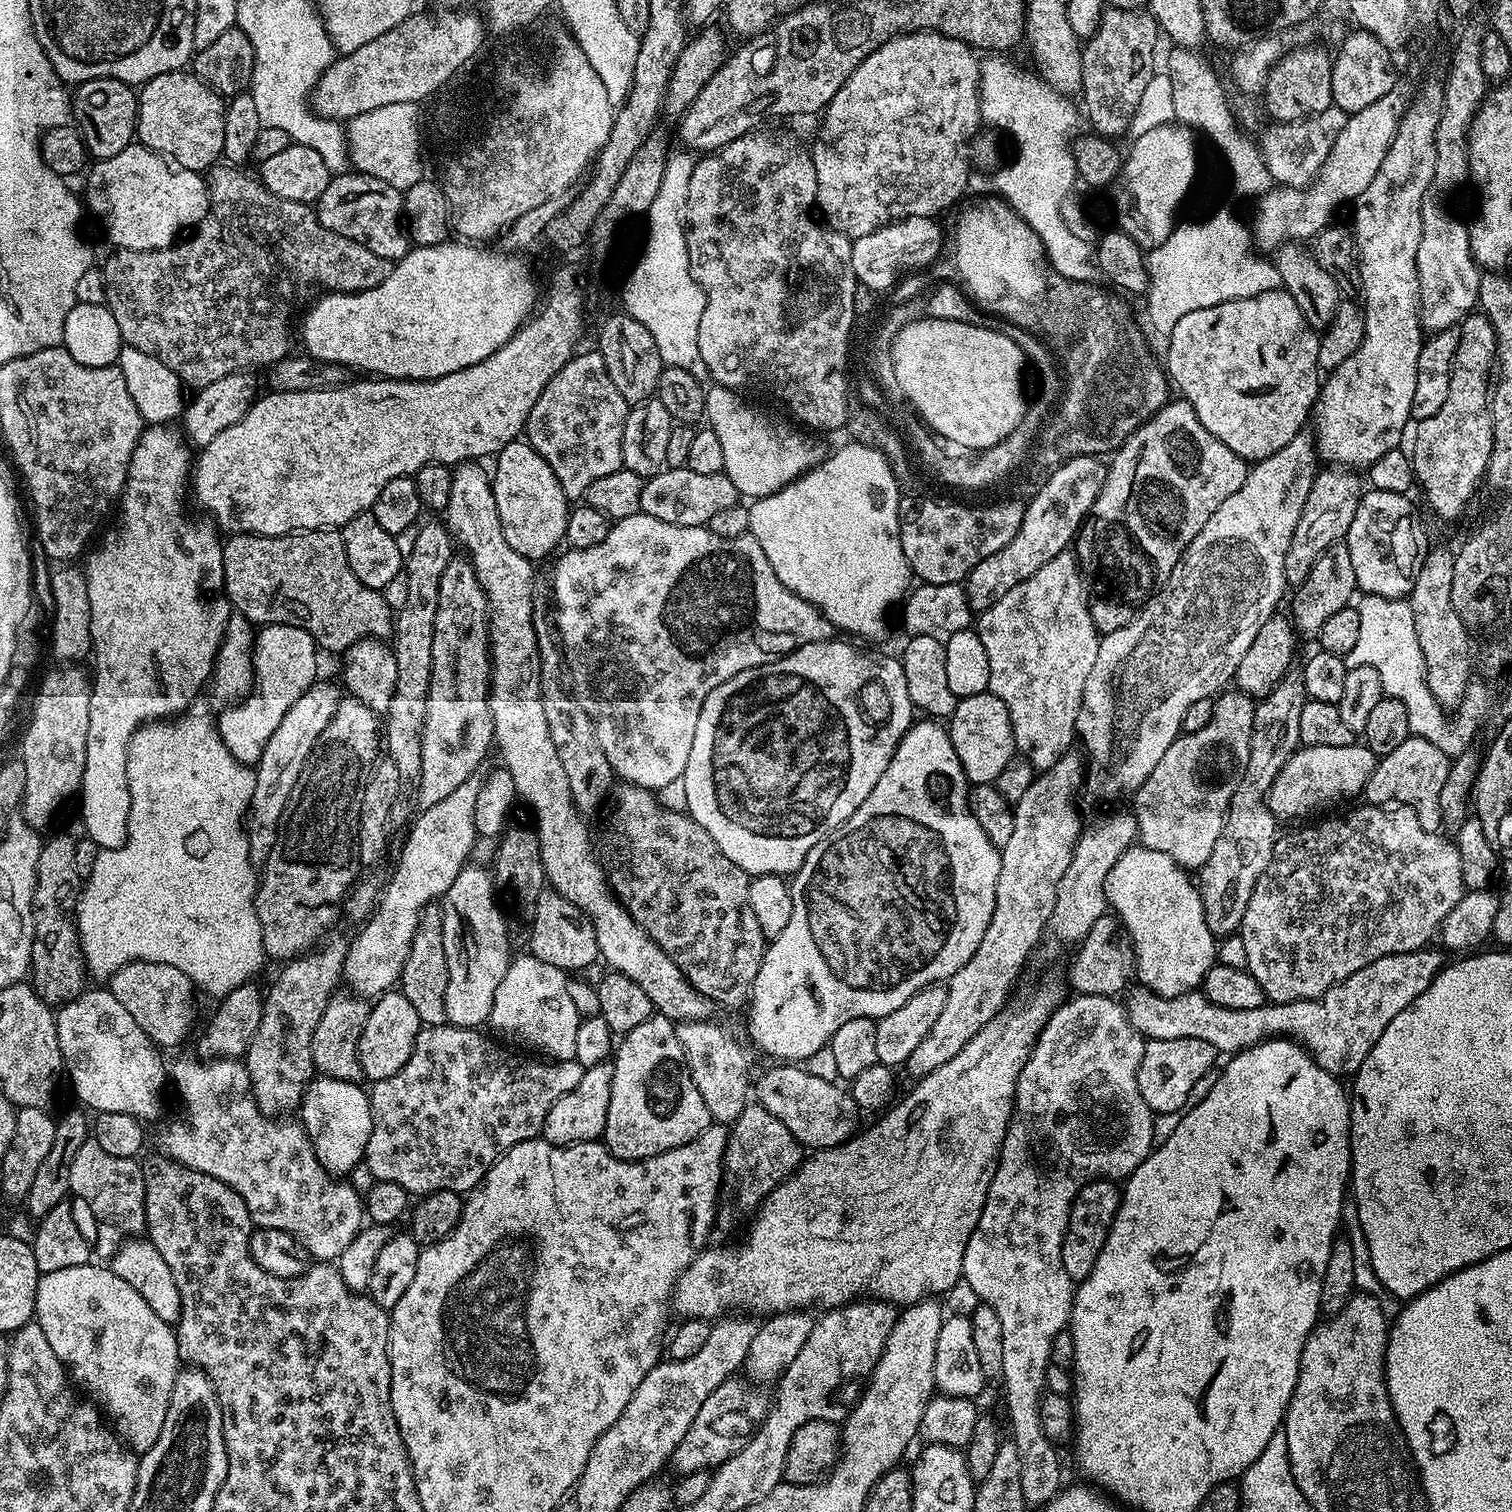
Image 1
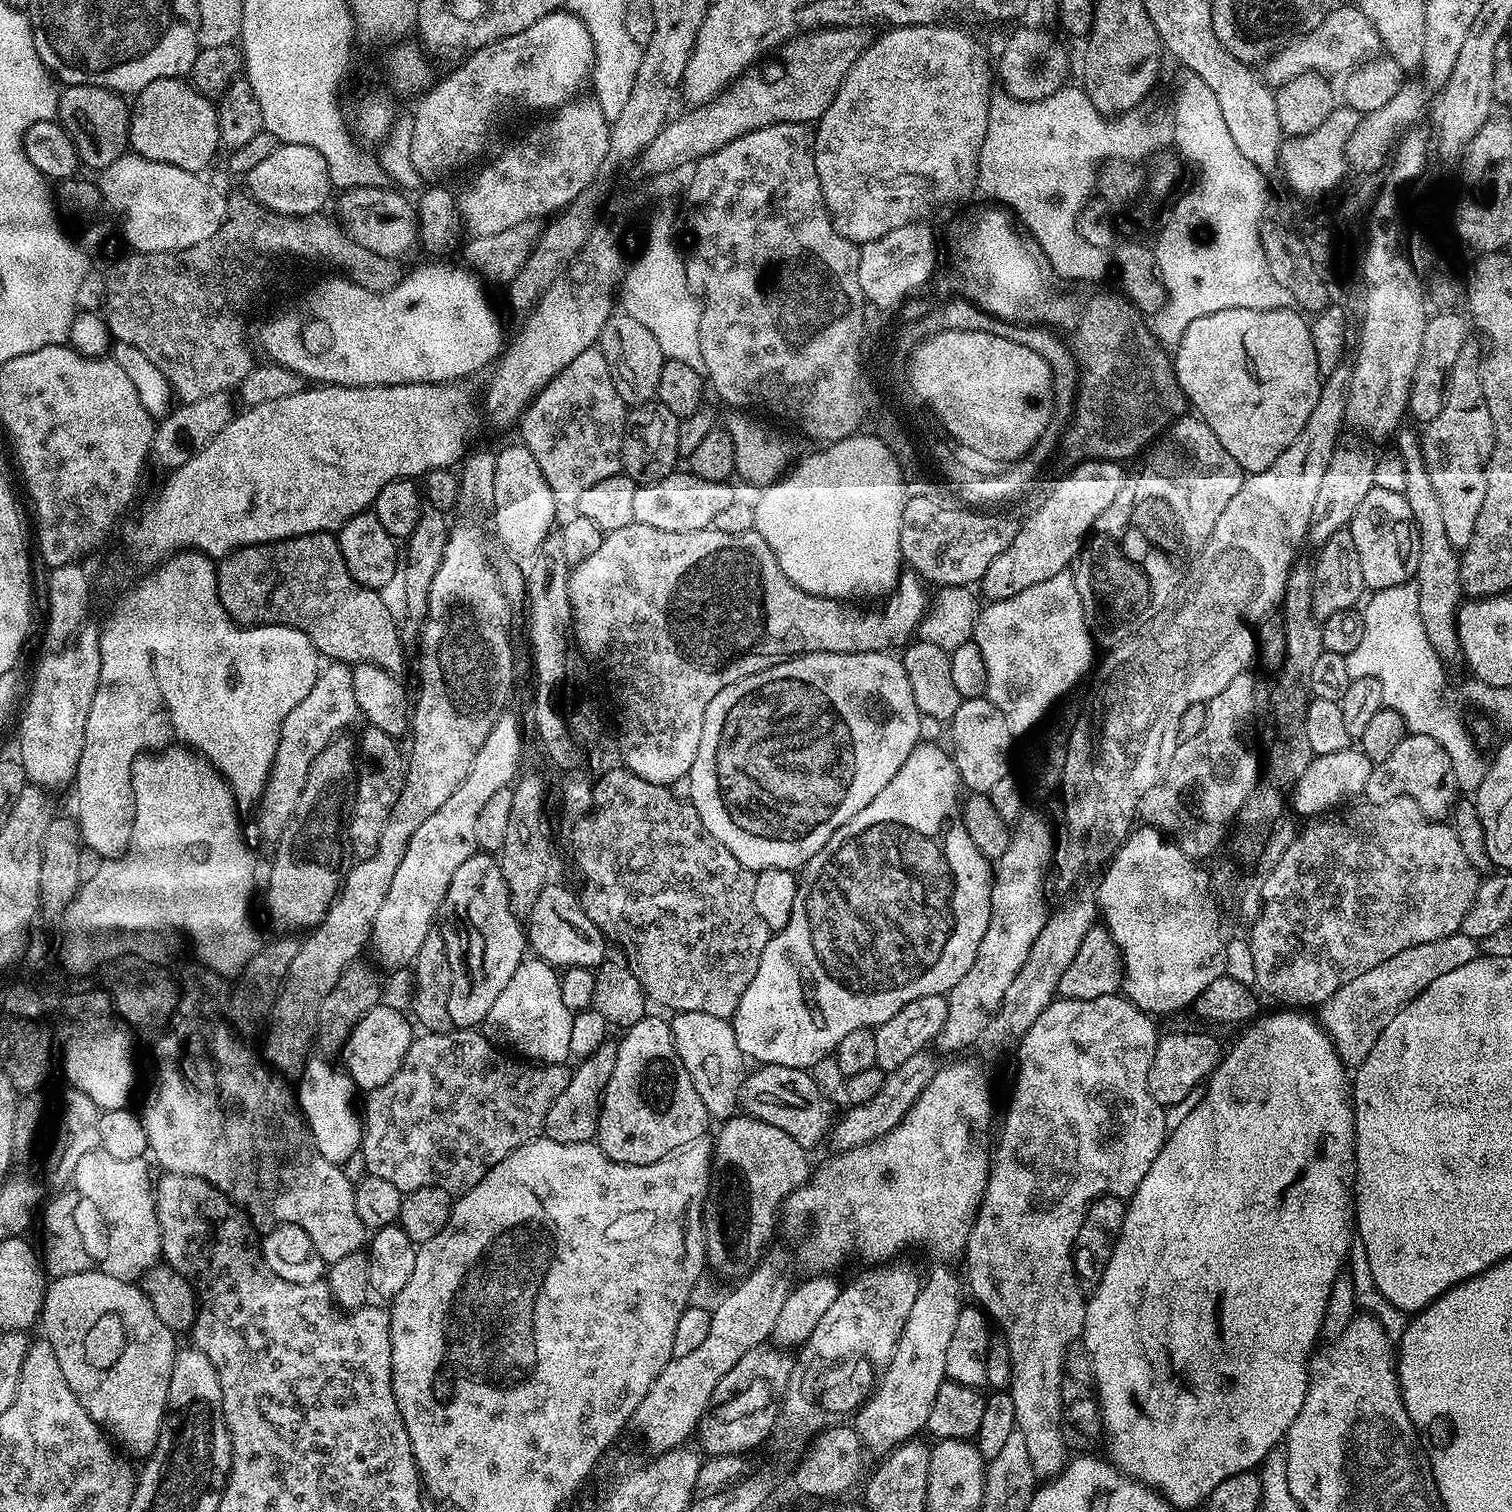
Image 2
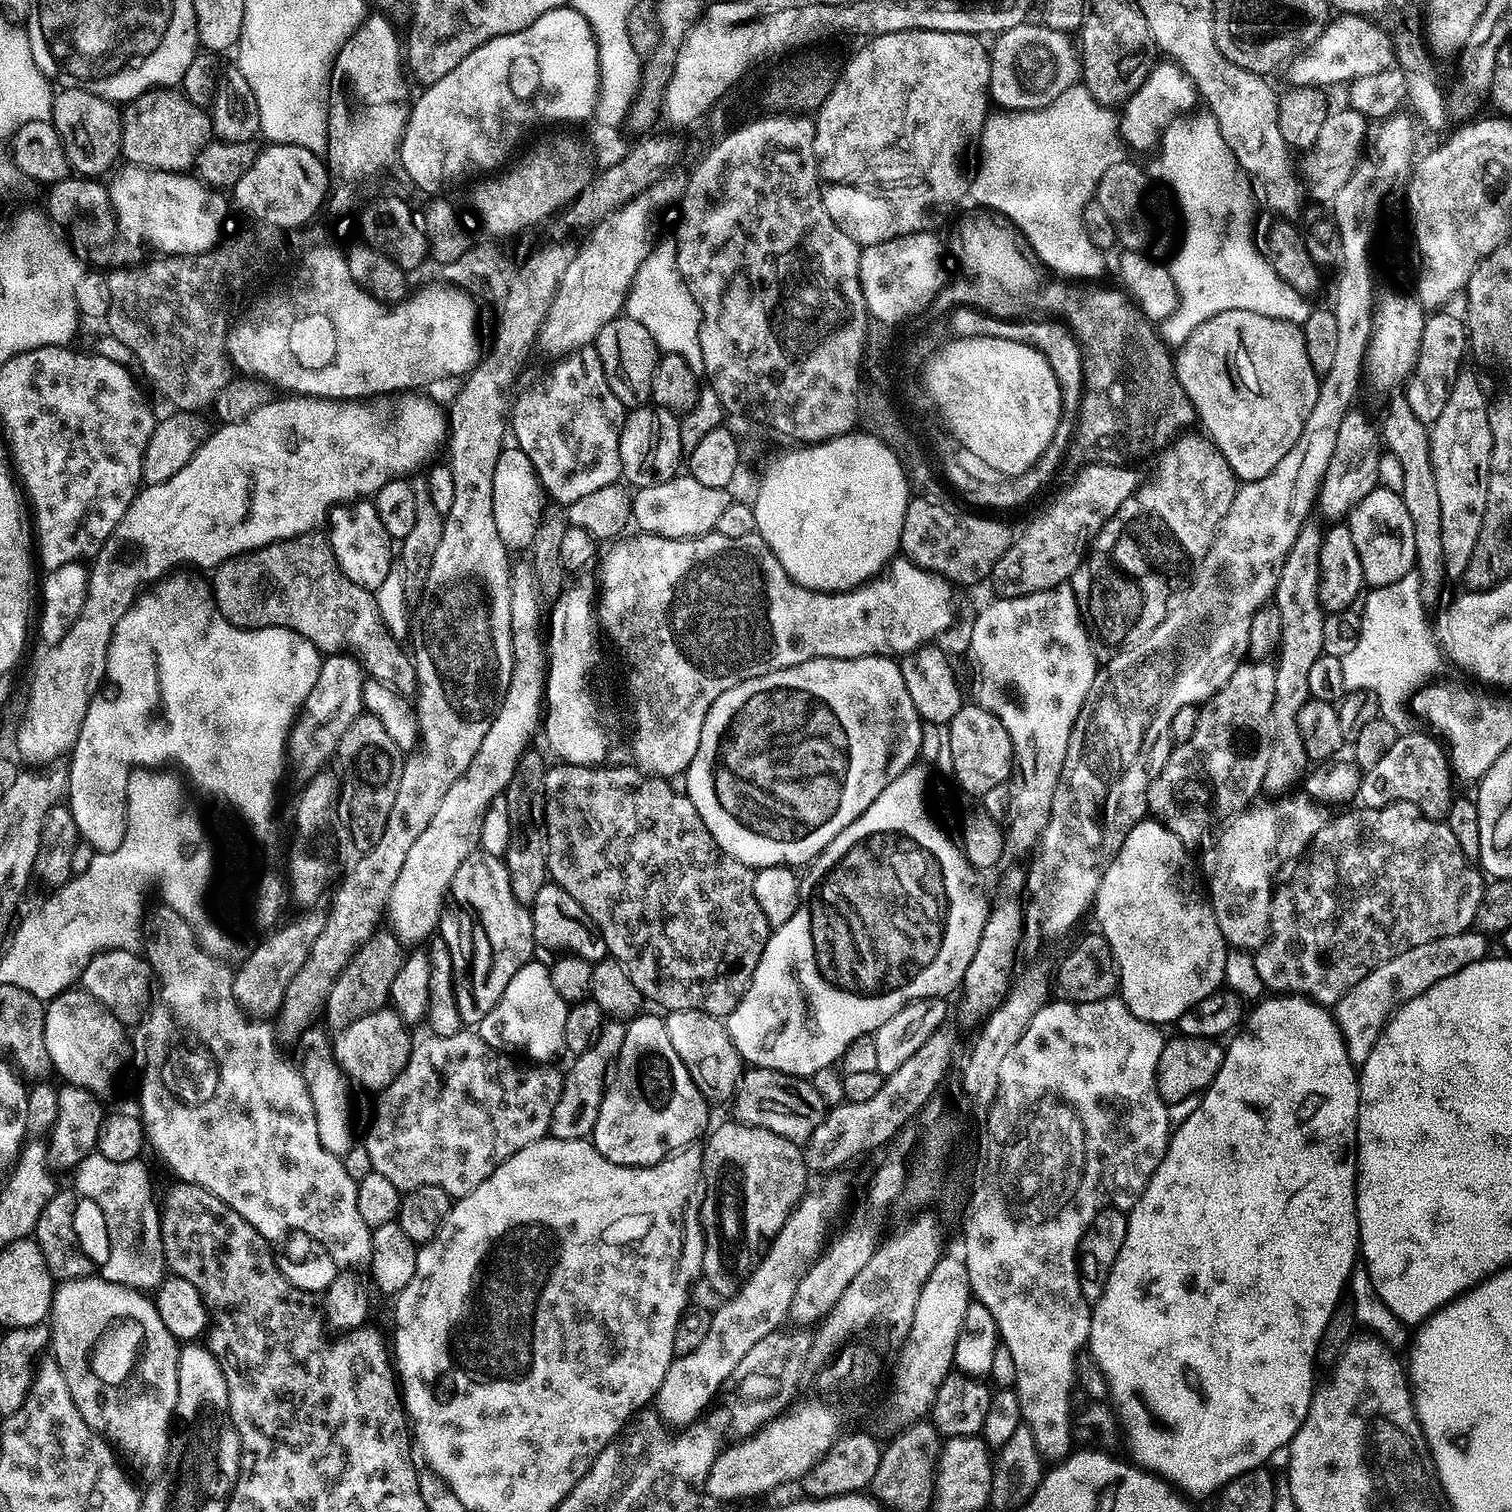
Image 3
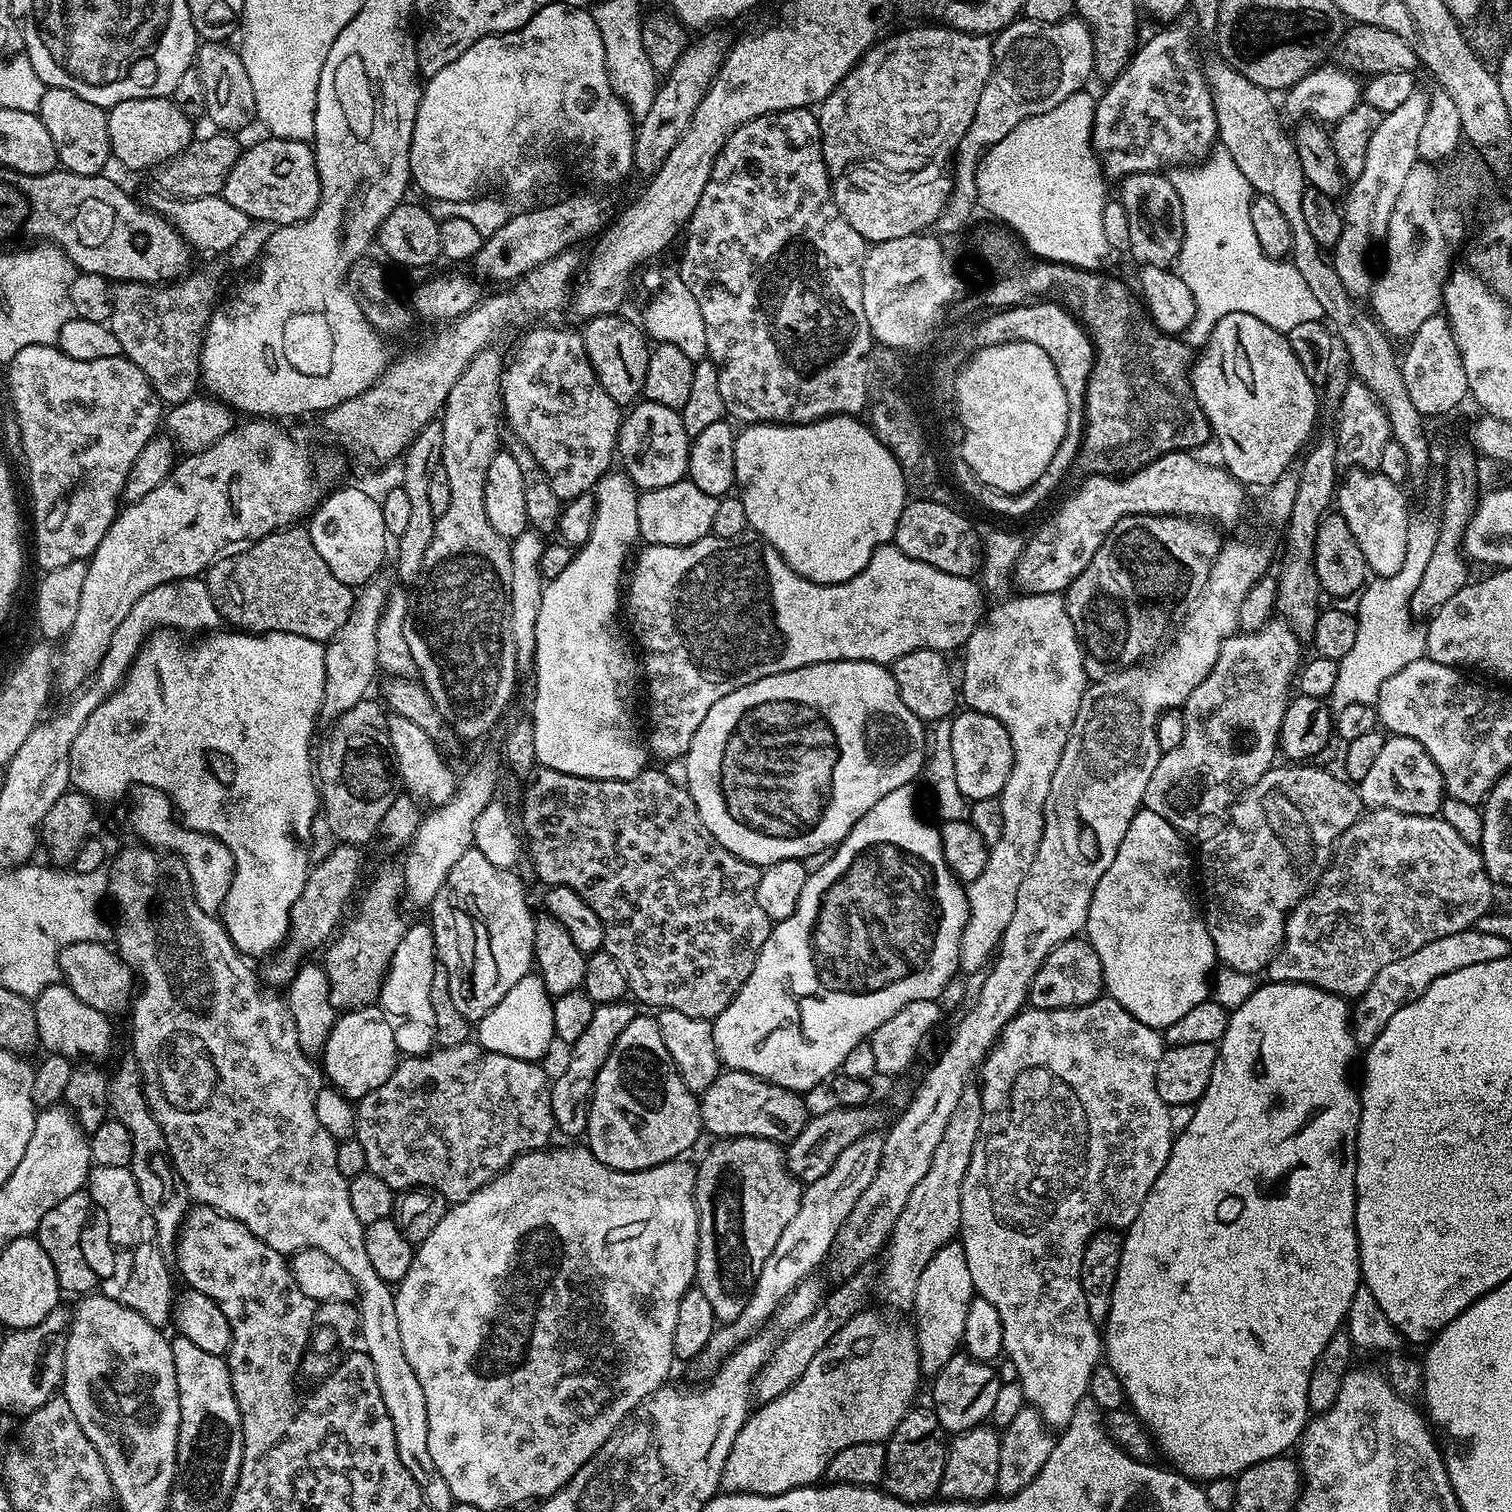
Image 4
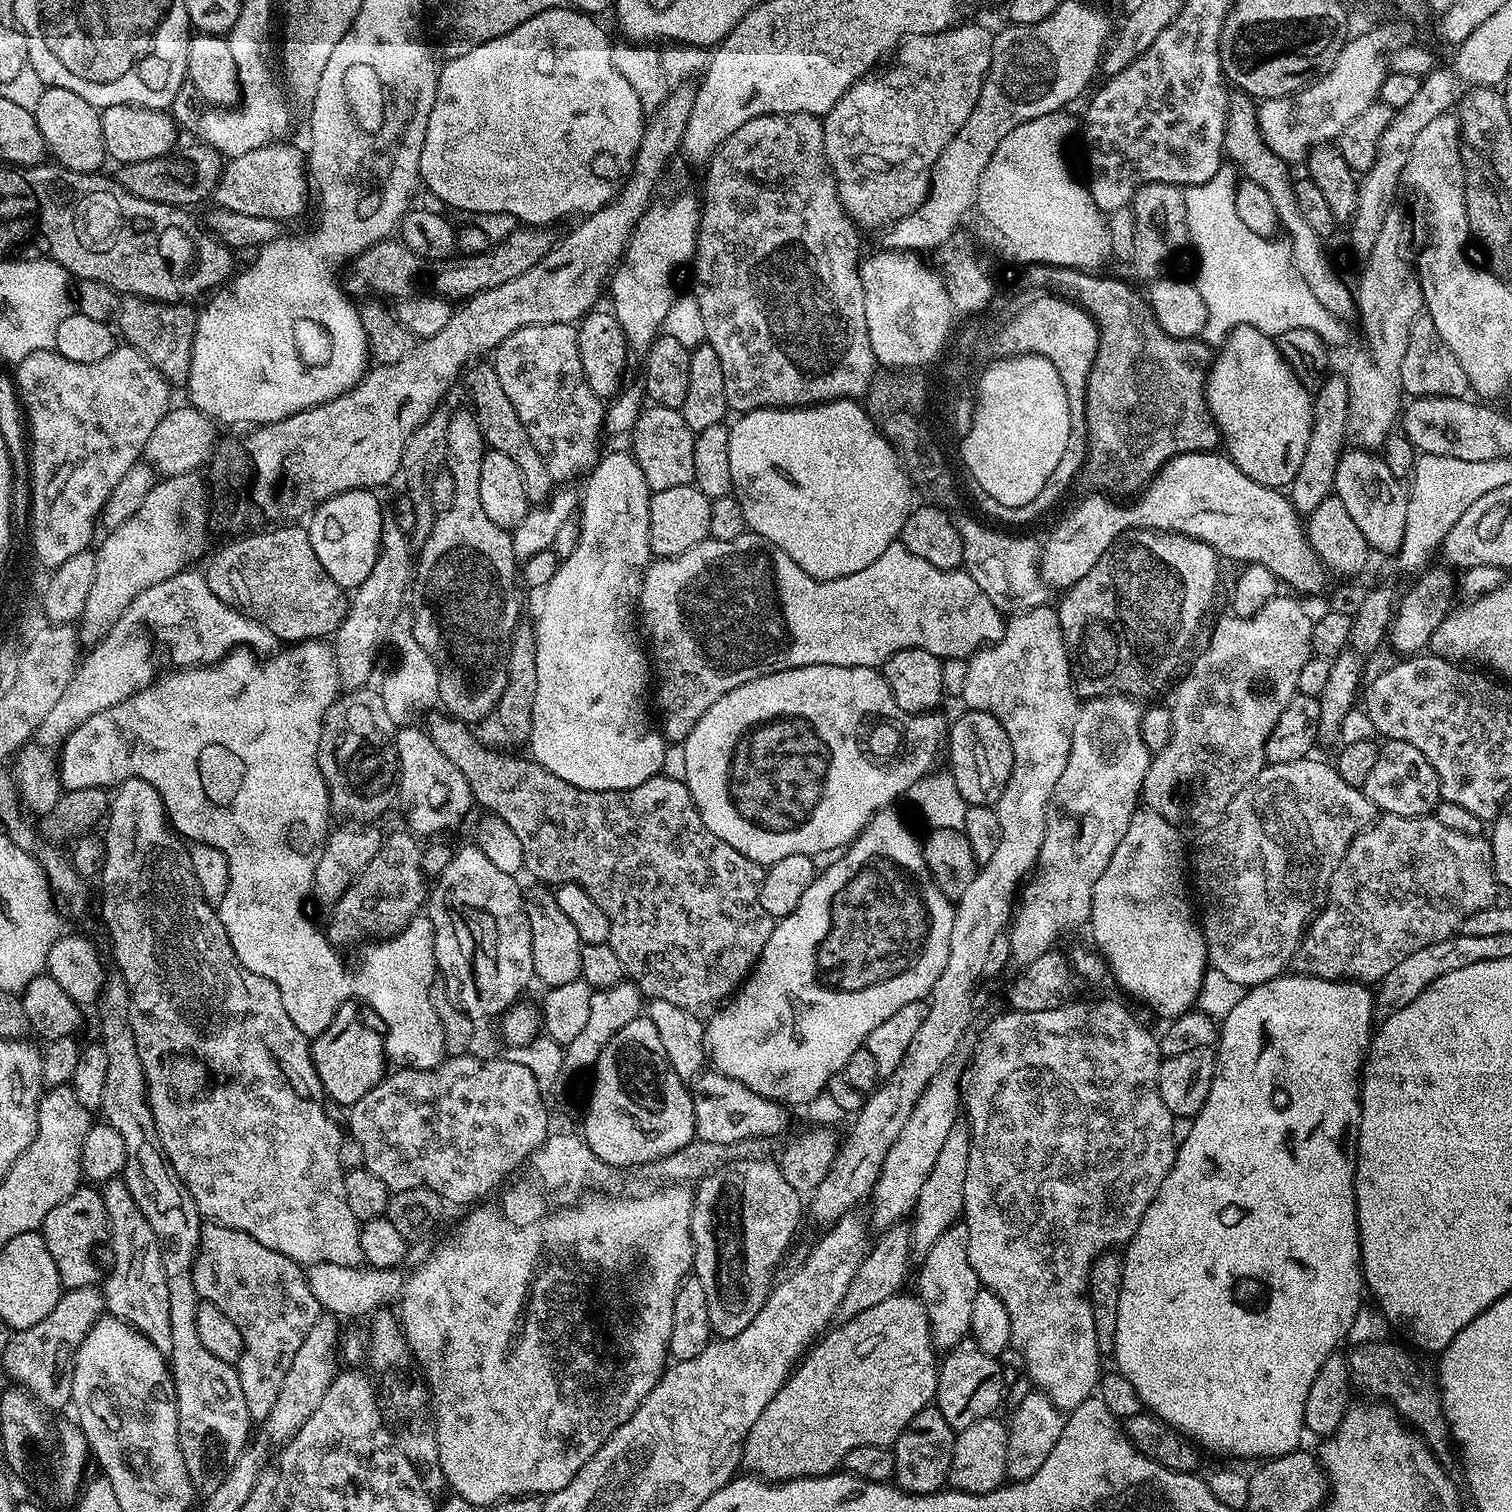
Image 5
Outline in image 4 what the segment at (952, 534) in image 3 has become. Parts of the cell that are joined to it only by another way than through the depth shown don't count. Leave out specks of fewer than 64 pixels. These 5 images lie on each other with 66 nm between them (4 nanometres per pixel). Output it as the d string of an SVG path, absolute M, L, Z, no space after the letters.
M940 498L909 499L898 518L894 537L896 548L902 550L902 554L918 562L926 562L926 566L934 566L946 574L975 577L981 567L981 533L976 533L975 526L962 513L955 512L943 502Z

